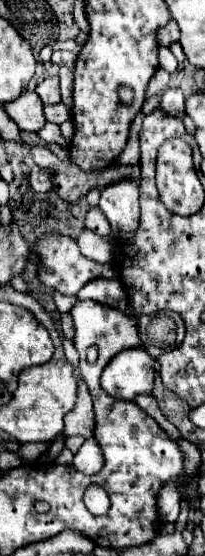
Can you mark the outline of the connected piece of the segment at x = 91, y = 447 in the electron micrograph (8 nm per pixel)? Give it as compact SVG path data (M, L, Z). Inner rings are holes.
M93 437L85 439L81 449L75 453L73 467L87 475L95 475L95 473L99 473L99 469L103 469L103 453Z

